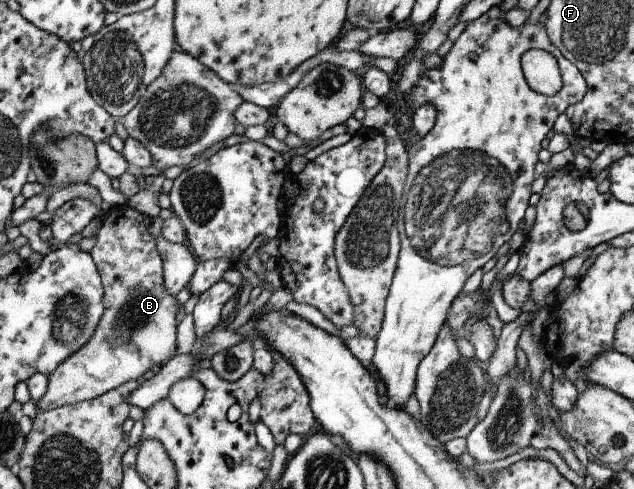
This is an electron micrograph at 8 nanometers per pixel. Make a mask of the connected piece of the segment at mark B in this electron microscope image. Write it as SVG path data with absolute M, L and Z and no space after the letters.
M125 203L109 209L102 220L102 226L95 235L96 243L91 250L91 256L97 265L103 285L104 313L88 343L48 376L47 390L35 402L38 412L74 405L101 396L127 381L150 374L152 367L162 367L162 363L172 359L172 355L177 351L176 312L180 306L176 296L170 296L163 286L163 259L156 250L155 239L148 232L151 218Z

